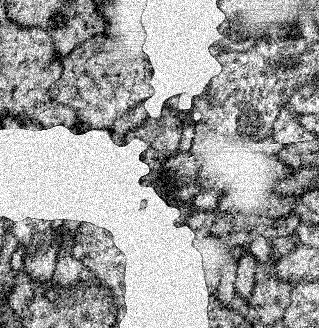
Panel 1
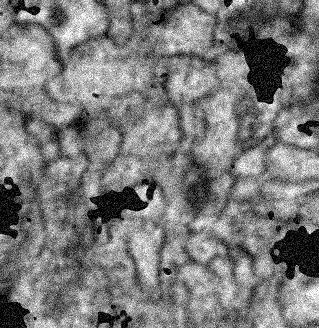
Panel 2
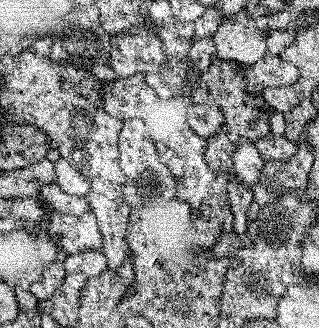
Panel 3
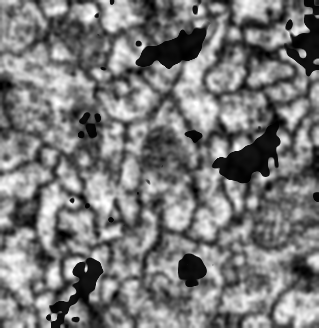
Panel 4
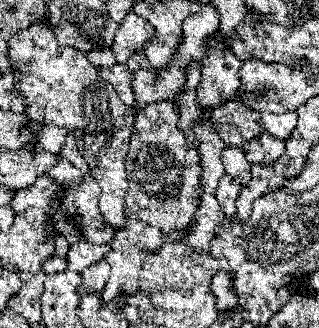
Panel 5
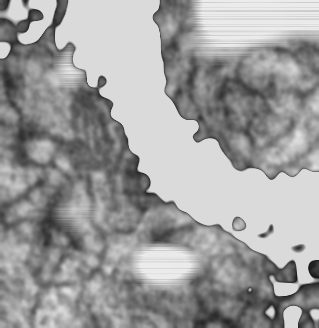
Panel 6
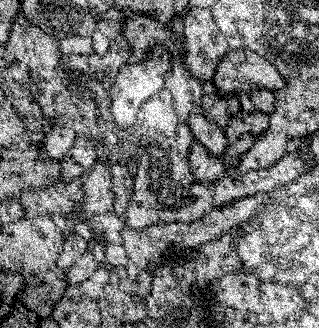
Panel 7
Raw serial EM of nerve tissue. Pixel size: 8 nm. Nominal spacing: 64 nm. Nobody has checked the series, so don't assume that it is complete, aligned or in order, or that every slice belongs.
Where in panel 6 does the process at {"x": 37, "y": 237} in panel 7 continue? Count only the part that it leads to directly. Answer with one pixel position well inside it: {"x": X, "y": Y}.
{"x": 13, "y": 259}

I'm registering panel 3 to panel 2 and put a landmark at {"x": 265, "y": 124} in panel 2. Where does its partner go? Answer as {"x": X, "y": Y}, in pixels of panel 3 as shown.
{"x": 60, "y": 144}

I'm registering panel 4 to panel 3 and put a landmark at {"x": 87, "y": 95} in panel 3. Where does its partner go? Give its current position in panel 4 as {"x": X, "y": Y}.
{"x": 88, "y": 96}

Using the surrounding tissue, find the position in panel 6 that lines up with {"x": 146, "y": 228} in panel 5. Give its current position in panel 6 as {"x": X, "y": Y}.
{"x": 153, "y": 215}

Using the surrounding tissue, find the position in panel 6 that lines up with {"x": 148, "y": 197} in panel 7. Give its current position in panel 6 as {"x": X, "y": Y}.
{"x": 126, "y": 202}

